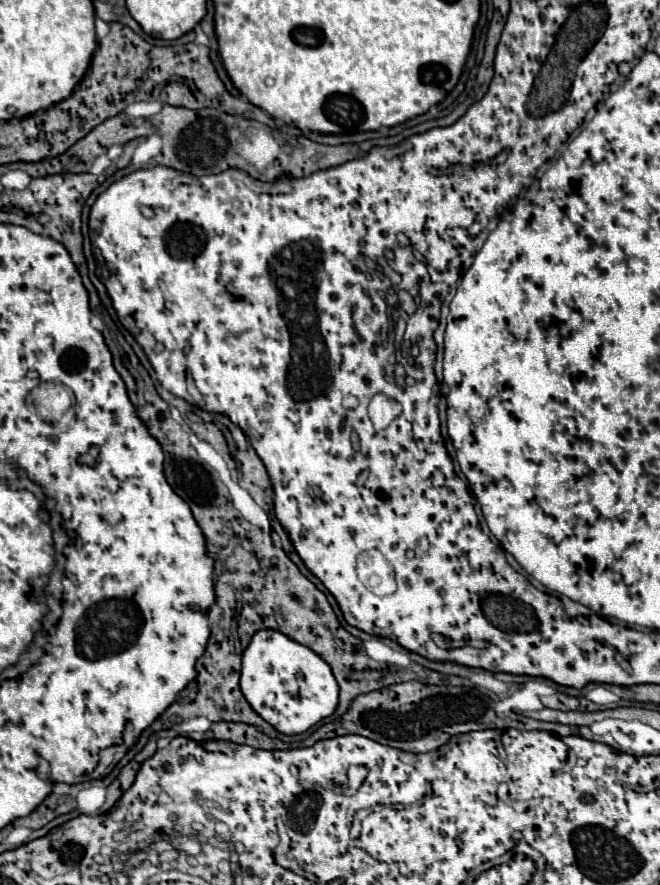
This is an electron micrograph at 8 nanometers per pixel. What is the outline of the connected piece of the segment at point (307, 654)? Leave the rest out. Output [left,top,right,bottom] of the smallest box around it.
[241,629,339,735]

